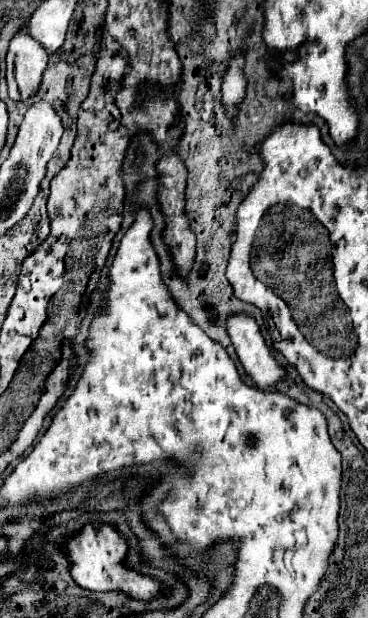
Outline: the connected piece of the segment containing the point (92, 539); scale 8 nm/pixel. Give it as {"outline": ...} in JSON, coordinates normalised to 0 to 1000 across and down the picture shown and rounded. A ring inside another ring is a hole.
{"outline":[[[234,851],[212,867],[201,867],[179,880],[179,896],[185,896],[185,906],[196,909],[196,935],[207,939],[212,948],[239,951],[239,955],[266,955],[266,958],[332,955],[332,958],[342,958],[364,968],[380,968],[380,971],[424,968],[446,955],[446,945],[418,939],[418,935],[353,926],[332,913],[337,900],[342,900],[342,890],[348,890],[348,883],[337,877],[337,871],[310,854]]]}

